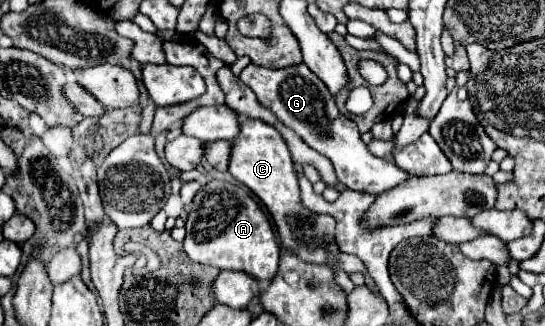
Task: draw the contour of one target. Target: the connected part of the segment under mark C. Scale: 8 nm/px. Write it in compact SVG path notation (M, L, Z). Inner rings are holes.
M244 119L242 121L242 131L238 135L238 139L232 145L232 157L230 157L230 167L228 171L246 187L250 187L254 191L254 195L266 205L266 209L270 211L276 227L278 227L278 235L280 235L280 243L284 245L284 249L292 249L292 253L296 253L296 257L300 257L300 261L308 261L314 265L328 265L328 245L334 241L336 237L336 221L334 217L328 215L316 215L310 209L302 207L300 201L300 187L298 187L298 173L294 169L290 151L286 147L286 141L282 139L282 135L268 123L260 121L260 119Z

